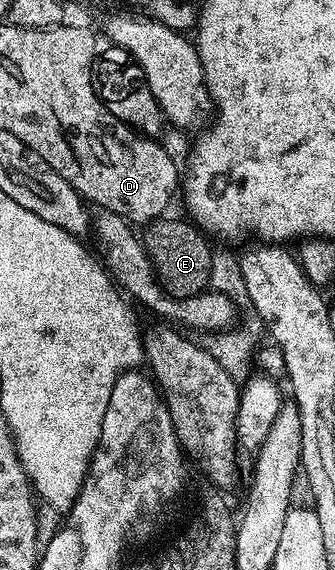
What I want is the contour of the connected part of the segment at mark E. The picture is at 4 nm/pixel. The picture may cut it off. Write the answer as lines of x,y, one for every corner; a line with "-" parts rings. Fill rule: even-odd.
160,219
146,229
146,232
148,231
147,240
145,236
147,256
155,265
159,282
165,291
175,299
186,302
191,296
198,296
200,292
204,292
210,287
212,245
204,233
186,219
184,219
185,221
167,219

